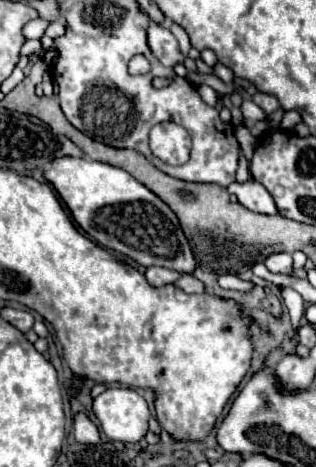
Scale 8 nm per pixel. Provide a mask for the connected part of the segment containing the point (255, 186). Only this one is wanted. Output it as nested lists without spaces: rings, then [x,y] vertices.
[[[246,181],[246,183],[232,183],[228,185],[228,193],[234,193],[238,197],[238,201],[254,211],[254,213],[264,213],[264,215],[278,215],[276,203],[272,199],[272,195],[264,189],[264,185],[260,185],[258,181]]]

